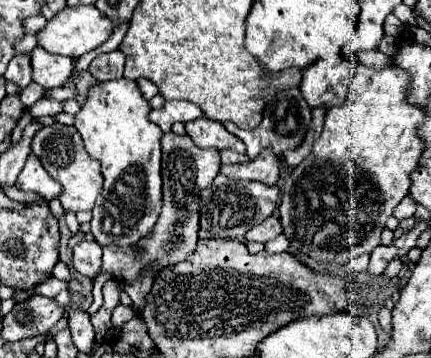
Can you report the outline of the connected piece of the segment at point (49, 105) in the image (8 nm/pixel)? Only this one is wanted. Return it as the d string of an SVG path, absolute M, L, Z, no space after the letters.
M39 99L33 107L29 107L29 113L31 115L39 115L39 117L43 117L43 115L57 115L57 113L61 113L63 111L63 103L61 101L55 101L55 99Z

